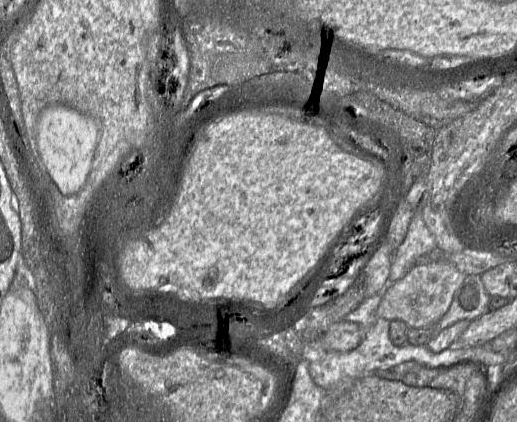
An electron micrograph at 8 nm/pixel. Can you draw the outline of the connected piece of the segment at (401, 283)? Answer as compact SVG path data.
M419 260L403 278L384 289L377 316L389 321L401 320L409 328L431 328L447 312L466 276L447 260Z

